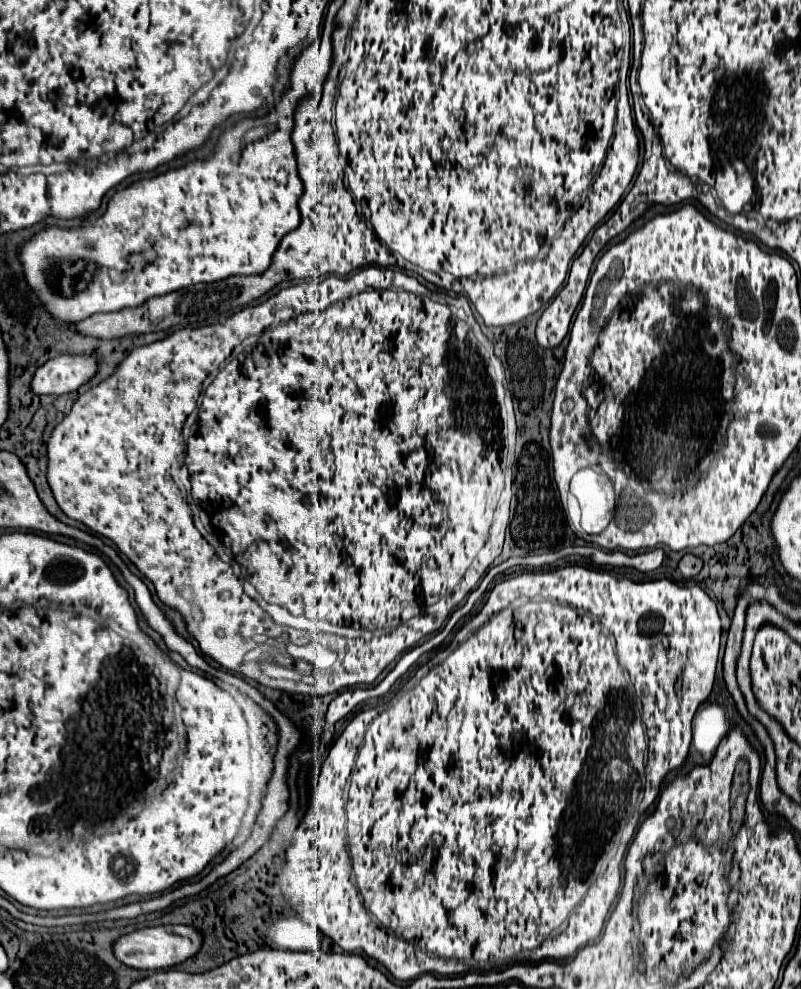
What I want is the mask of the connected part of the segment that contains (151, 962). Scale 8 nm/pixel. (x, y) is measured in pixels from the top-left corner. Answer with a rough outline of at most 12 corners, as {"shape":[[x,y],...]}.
{"shape":[[160,925],[120,937],[128,967],[160,971],[200,951],[196,927]]}

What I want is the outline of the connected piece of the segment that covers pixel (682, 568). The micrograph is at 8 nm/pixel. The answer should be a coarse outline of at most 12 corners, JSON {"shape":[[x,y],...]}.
{"shape":[[684,555],[678,571],[684,577],[698,575],[702,559],[696,555]]}

